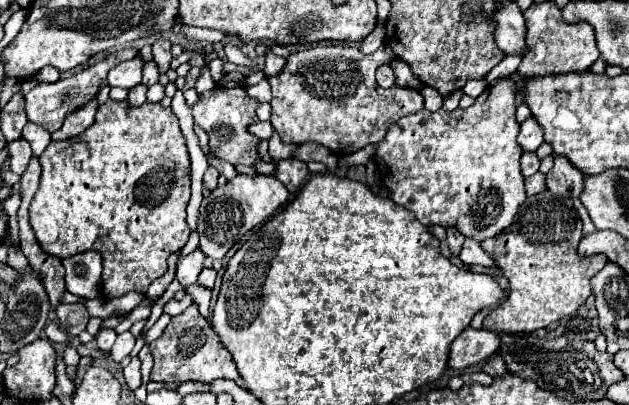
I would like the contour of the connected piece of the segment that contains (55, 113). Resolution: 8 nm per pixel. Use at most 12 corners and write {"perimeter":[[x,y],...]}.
{"perimeter":[[119,48],[105,60],[25,94],[29,122],[55,132],[99,92],[115,64],[137,56]]}

